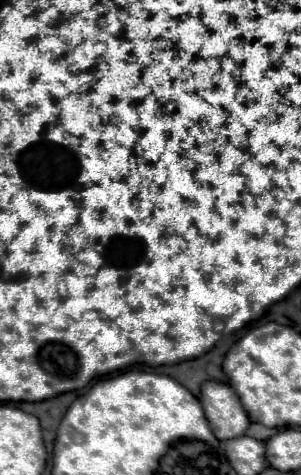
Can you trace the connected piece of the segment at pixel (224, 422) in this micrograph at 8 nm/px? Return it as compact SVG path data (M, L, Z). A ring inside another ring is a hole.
M220 381L202 383L200 403L204 407L204 415L220 441L234 439L244 435L250 425L250 419L234 393L234 389Z

